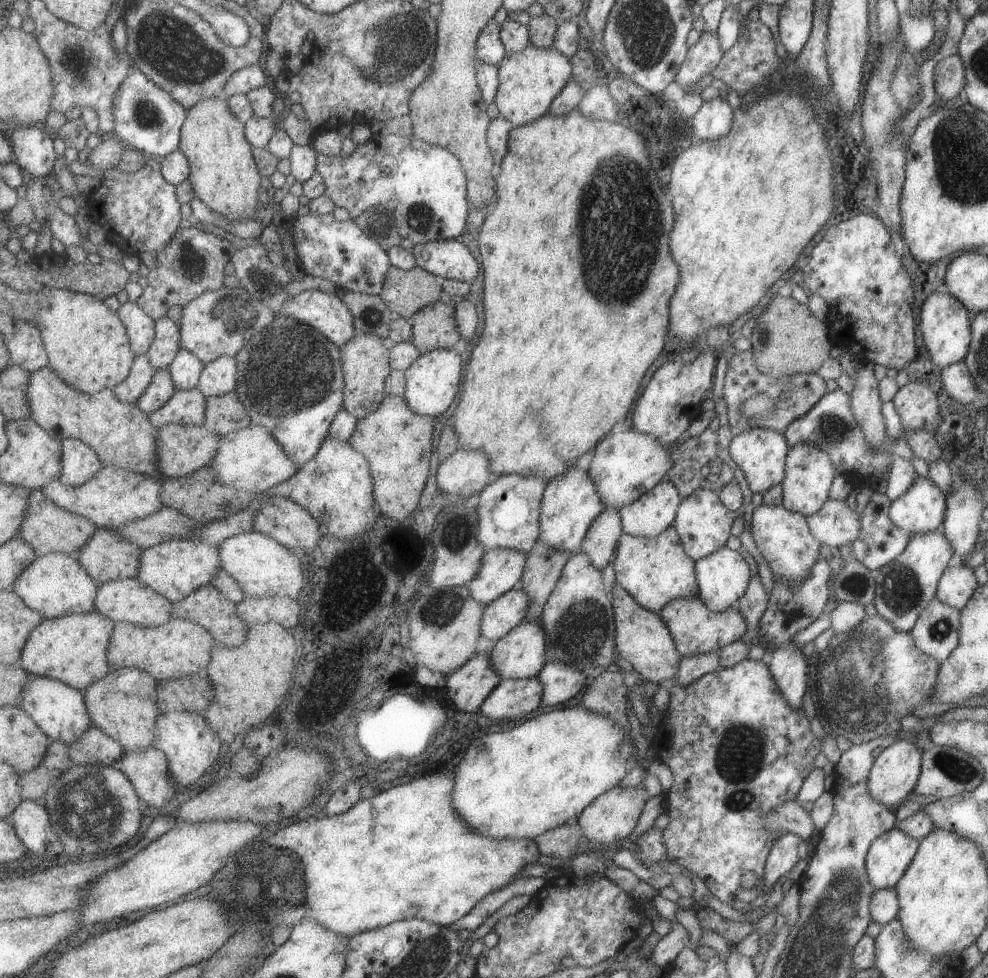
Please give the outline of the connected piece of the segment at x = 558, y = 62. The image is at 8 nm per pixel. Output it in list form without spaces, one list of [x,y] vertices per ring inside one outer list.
[[[534,44],[520,52],[509,52],[500,64],[501,87],[496,103],[501,116],[511,120],[516,127],[527,125],[551,112],[560,93],[573,80],[572,60],[556,46],[540,48]]]

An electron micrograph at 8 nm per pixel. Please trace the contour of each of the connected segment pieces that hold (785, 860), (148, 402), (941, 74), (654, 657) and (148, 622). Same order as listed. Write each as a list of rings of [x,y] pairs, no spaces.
[[[788,833],[786,835],[782,835],[775,843],[770,851],[770,854],[768,855],[766,866],[765,866],[765,885],[763,888],[763,892],[760,895],[763,895],[764,893],[770,893],[772,891],[772,888],[776,882],[778,882],[781,879],[784,879],[787,877],[787,875],[790,873],[790,870],[794,868],[794,865],[796,862],[798,862],[798,843],[802,840],[797,834],[794,833]]]
[[[171,368],[158,369],[147,394],[138,403],[150,415],[166,406],[174,398],[177,391],[178,388],[175,385],[175,377]]]
[[[957,54],[950,55],[939,62],[934,80],[938,97],[949,100],[957,96],[965,85],[965,68],[961,58]]]
[[[615,583],[612,588],[616,611],[616,646],[620,658],[628,660],[633,670],[638,672],[640,678],[660,686],[664,680],[675,680],[679,669],[679,662],[683,657],[676,648],[672,633],[659,613],[650,612],[644,608],[622,586]]]
[[[124,579],[101,585],[97,610],[116,622],[134,622],[135,625],[145,627],[162,626],[174,618],[172,616],[174,602],[168,600],[166,596],[162,596],[162,593],[148,586],[141,579]]]

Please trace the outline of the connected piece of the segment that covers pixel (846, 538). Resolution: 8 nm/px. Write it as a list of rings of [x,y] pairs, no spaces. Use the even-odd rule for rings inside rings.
[[[828,499],[822,508],[806,517],[814,538],[821,544],[840,548],[859,537],[859,514],[851,509],[846,500]]]

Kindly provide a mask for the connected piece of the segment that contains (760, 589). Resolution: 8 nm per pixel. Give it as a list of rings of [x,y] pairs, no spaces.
[[[759,573],[751,574],[747,589],[736,602],[736,607],[744,615],[750,626],[759,626],[761,614],[769,603],[769,592],[762,584]]]

